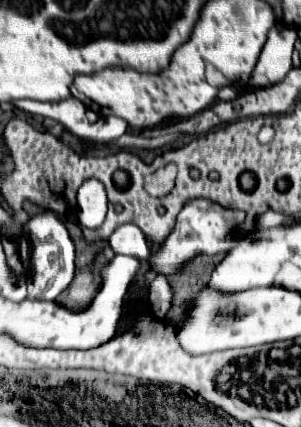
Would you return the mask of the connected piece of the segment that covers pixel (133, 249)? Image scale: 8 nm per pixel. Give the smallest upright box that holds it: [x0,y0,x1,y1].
[109,224,151,260]

